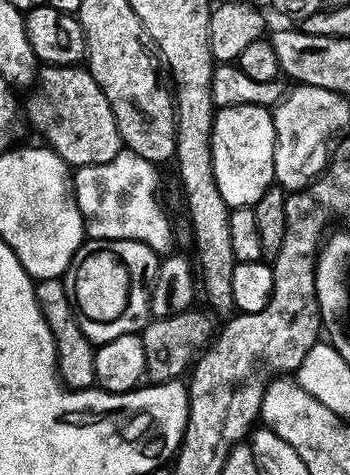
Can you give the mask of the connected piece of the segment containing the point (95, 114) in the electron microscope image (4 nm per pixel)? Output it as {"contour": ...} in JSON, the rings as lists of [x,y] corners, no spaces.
{"contour":[[[49,63],[36,70],[36,85],[37,93],[29,97],[29,121],[41,132],[45,140],[42,142],[58,153],[66,165],[80,167],[107,163],[122,152],[123,142],[115,115],[88,68]]]}

